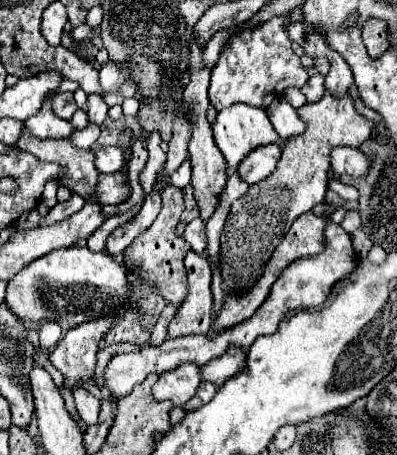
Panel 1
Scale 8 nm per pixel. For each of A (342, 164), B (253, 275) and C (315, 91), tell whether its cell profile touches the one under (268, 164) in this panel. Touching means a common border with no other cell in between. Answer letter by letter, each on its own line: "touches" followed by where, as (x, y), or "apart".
A: apart
B: touches (273, 169)
C: apart

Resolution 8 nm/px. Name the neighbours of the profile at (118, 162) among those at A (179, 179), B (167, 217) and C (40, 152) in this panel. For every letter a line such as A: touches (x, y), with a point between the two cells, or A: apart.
A: apart
B: apart
C: touches (94, 163)

